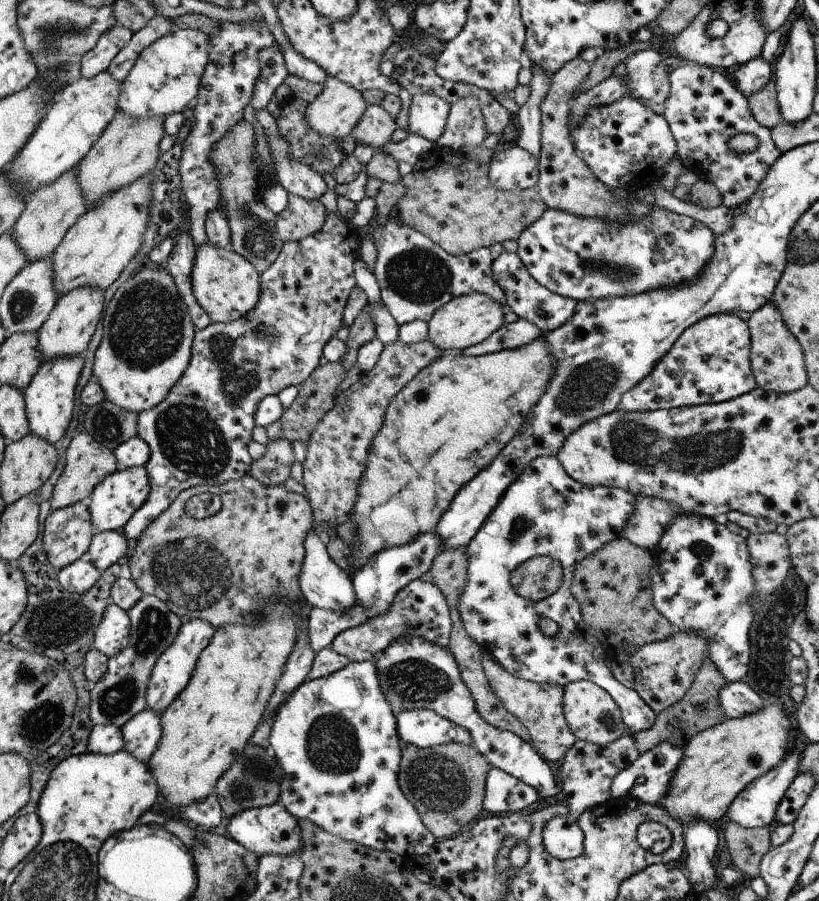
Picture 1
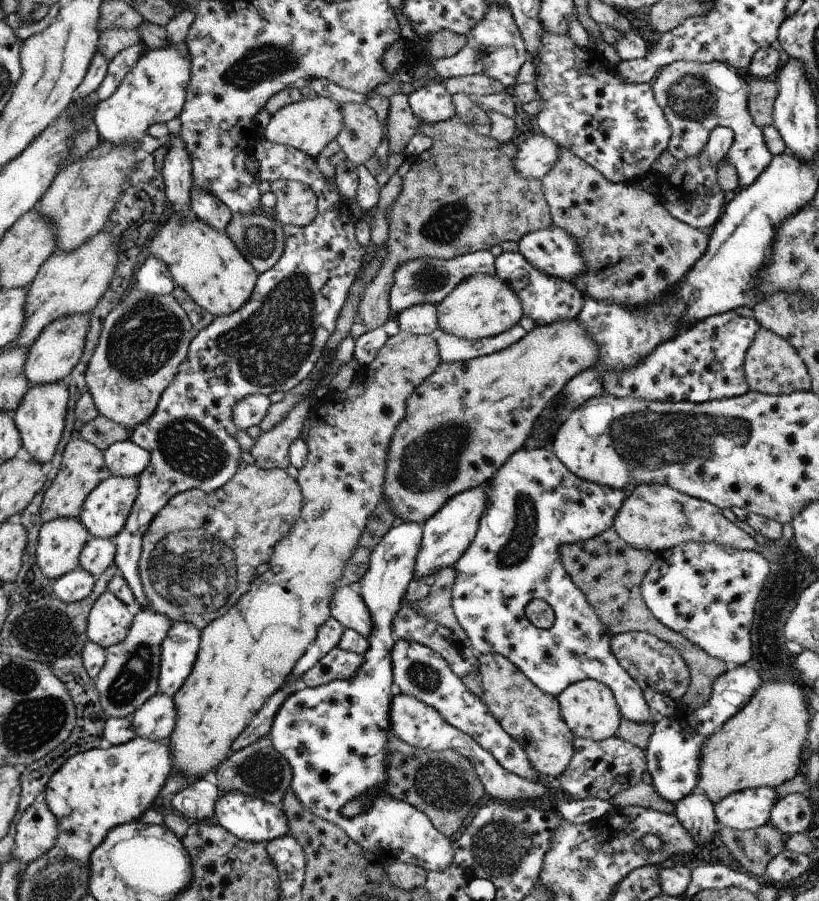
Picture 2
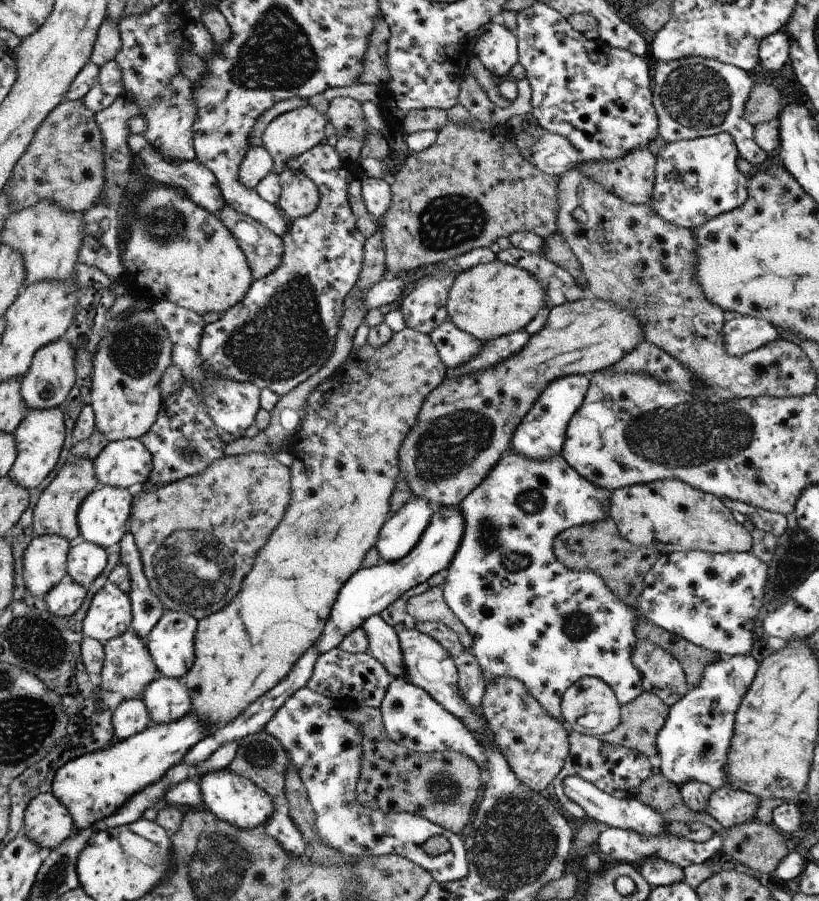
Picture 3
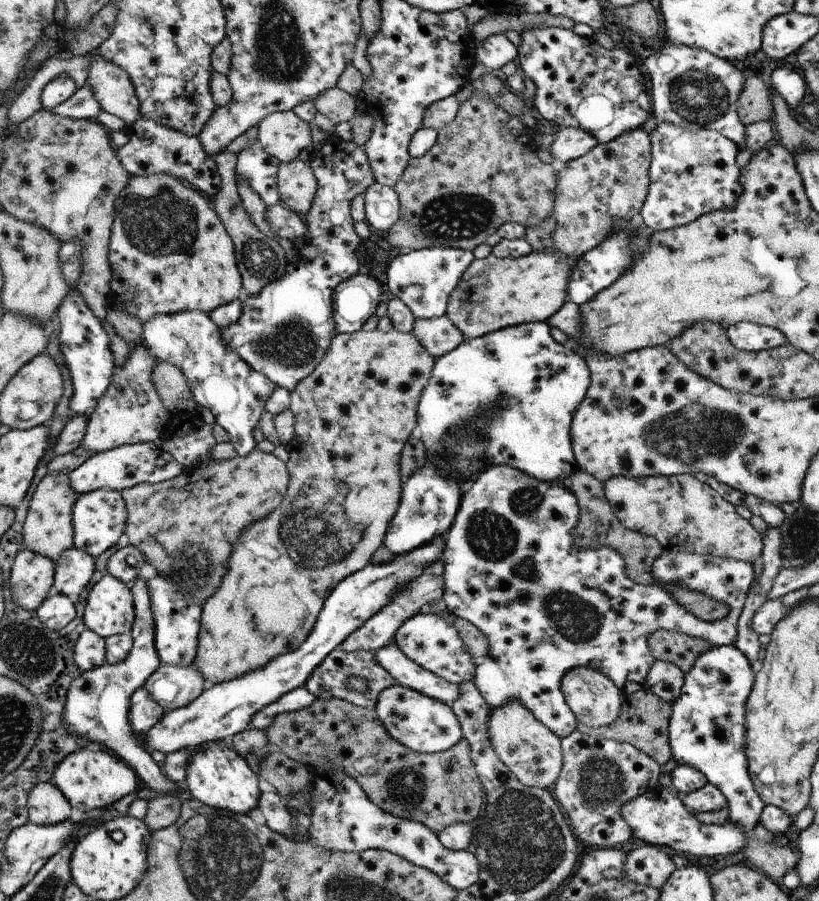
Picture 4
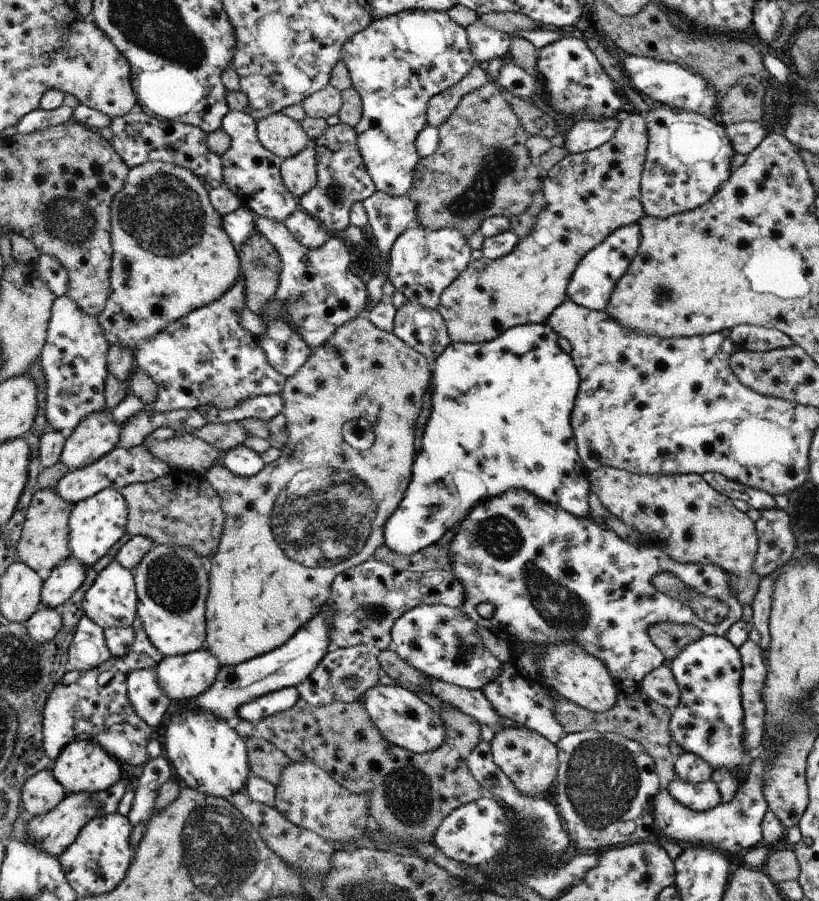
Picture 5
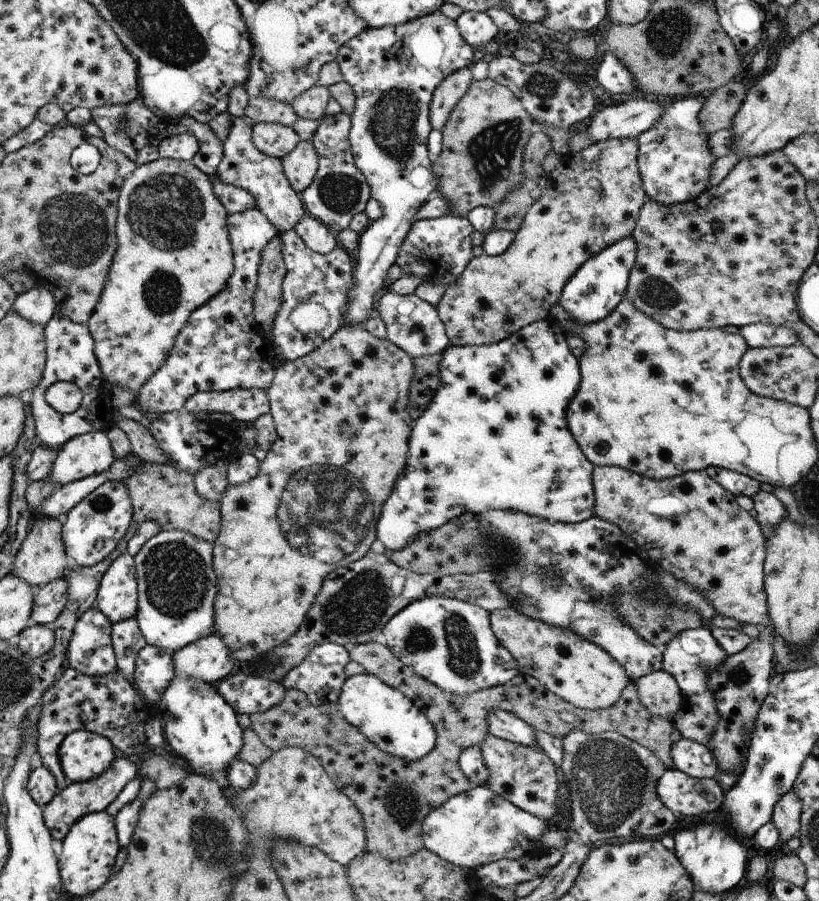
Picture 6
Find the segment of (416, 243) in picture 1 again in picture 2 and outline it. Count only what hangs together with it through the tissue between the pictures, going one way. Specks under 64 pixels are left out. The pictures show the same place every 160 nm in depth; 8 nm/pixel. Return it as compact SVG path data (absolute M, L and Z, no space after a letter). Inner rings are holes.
M481 250L451 259L418 257L403 262L393 274L392 309L400 314L414 305L442 303L466 279L477 274L492 276L496 272L497 258L489 250Z

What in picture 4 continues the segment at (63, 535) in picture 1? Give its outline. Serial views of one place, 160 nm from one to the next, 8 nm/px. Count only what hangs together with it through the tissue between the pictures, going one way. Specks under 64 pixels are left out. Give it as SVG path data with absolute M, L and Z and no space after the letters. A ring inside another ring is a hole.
M22 549L13 562L10 590L13 601L22 608L36 610L53 590L56 562L32 549Z

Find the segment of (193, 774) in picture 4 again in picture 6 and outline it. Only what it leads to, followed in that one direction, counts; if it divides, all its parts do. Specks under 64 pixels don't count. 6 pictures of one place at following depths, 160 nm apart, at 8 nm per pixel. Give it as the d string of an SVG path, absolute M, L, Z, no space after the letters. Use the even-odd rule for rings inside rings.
M175 676L155 711L162 718L171 750L187 762L192 773L214 780L214 774L226 772L244 748L244 729L238 725L237 711L215 686L202 680Z

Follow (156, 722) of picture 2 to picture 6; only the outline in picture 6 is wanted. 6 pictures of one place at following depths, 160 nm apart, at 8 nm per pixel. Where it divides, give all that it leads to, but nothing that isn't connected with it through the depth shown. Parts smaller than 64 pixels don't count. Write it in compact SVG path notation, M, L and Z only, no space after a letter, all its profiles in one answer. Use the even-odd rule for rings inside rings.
M214 632L172 654L175 676L202 680L213 686L235 668L229 648Z

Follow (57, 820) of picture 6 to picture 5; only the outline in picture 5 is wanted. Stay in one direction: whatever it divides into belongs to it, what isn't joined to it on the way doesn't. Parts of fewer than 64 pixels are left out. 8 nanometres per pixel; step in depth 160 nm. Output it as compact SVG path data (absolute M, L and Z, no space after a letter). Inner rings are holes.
M122 782L110 787L108 791L75 793L67 796L62 804L46 815L30 817L27 824L27 834L33 843L39 845L45 853L49 853L53 857L61 856L74 844L86 824L98 817L116 813L125 792L126 786Z

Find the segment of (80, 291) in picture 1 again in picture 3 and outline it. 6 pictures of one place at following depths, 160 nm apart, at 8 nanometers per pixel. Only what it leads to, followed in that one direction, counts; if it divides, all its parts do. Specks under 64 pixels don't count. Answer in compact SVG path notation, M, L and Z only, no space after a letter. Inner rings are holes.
M63 337L45 344L33 356L29 371L21 378L21 395L30 409L45 409L62 406L75 383L75 349Z

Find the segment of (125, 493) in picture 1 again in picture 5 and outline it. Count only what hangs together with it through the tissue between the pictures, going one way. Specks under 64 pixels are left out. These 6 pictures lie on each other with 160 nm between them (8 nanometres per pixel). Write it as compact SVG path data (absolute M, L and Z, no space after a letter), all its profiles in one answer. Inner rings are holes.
M105 488L97 495L78 501L69 522L71 556L82 564L93 565L124 536L129 522L128 501L119 489Z

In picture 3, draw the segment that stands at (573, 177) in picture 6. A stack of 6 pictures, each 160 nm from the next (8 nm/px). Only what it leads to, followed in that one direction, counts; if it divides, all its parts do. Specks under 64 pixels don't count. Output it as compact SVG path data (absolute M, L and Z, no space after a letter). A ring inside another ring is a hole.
M637 148L630 151L628 155L621 159L613 161L602 161L600 163L586 163L578 164L578 167L583 173L598 181L602 186L613 192L616 196L624 199L629 203L649 203L652 198L653 186L655 183L655 156L649 151L649 148ZM496 260L455 276L447 299L447 317L458 329L488 342L524 329L546 302L545 289L531 273Z

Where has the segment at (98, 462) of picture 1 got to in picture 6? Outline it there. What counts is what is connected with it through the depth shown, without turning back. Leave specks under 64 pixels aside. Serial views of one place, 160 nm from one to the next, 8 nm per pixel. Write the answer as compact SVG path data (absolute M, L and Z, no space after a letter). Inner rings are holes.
M38 511L24 542L21 544L20 550L16 553L13 564L14 574L28 581L34 586L35 590L57 578L64 577L71 565L61 536L63 526L58 521L58 517L40 515Z

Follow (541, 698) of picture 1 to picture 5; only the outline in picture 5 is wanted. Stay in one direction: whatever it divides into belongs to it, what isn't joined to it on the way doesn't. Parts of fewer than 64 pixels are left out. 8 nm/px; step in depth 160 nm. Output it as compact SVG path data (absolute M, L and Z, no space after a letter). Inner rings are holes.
M508 726L493 732L489 743L492 745L494 762L506 772L522 793L540 796L554 784L560 758L556 758L556 746L550 739L533 729Z

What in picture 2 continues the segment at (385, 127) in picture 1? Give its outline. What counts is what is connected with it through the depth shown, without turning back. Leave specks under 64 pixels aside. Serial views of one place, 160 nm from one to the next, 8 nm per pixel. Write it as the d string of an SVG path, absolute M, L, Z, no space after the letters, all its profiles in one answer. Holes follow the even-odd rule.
M366 103L341 104L343 110L343 130L337 136L340 148L356 166L364 165L374 156L380 146L385 126L380 123L376 112Z

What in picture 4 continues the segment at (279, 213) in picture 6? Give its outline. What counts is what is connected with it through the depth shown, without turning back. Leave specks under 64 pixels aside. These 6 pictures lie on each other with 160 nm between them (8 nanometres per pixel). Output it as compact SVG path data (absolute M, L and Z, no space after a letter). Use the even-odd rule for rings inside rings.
M251 141L239 154L235 168L235 180L246 179L252 190L268 207L281 203L277 174L280 162L259 143Z

